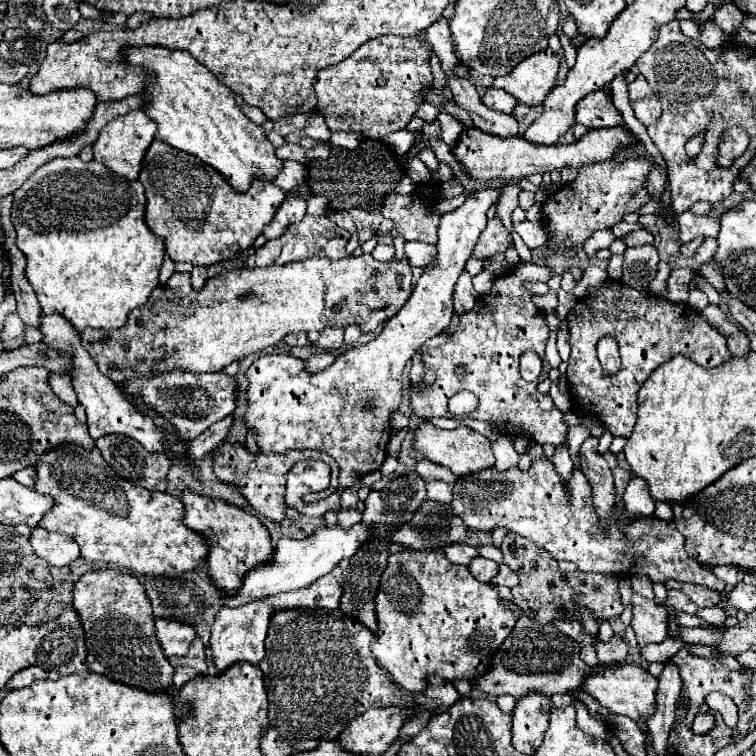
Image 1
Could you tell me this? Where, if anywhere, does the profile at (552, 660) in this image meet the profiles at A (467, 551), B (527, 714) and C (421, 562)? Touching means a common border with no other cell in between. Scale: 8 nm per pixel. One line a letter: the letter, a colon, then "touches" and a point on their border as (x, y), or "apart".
A: apart
B: touches (535, 691)
C: touches (495, 652)

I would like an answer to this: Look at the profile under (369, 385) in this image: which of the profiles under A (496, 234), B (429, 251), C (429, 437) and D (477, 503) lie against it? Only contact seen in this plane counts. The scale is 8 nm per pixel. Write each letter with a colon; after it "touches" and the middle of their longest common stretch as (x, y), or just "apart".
A: touches (479, 238)
B: touches (435, 257)
C: apart
D: apart

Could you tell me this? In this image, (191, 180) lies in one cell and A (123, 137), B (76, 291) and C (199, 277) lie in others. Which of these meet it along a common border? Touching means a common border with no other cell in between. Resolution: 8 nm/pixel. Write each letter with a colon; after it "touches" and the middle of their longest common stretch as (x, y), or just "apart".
A: touches (143, 158)
B: touches (145, 220)
C: touches (202, 265)

